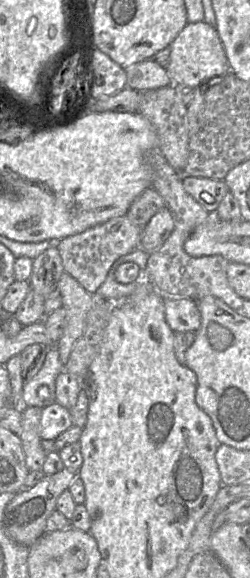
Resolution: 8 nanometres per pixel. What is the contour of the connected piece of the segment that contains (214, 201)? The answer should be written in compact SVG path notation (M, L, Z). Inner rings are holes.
M185 177L183 186L208 212L217 210L223 197L230 191L224 180L206 177Z

